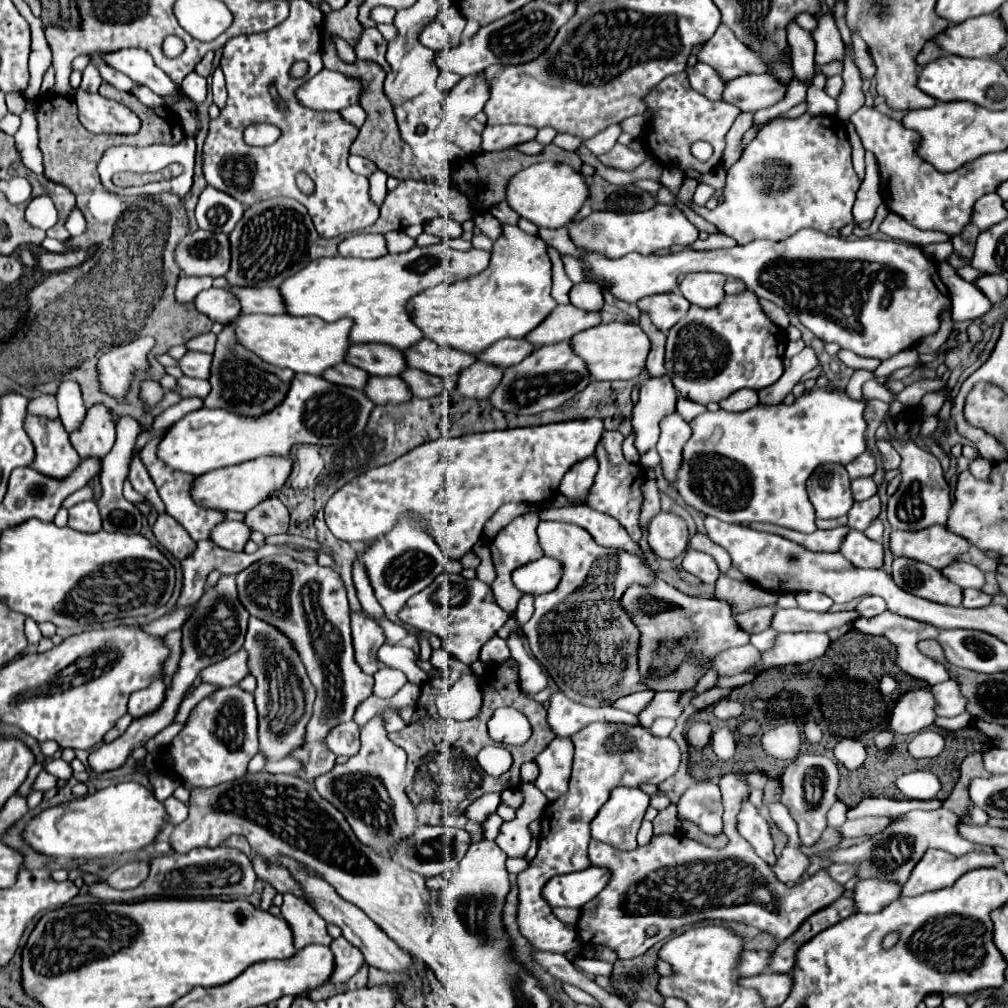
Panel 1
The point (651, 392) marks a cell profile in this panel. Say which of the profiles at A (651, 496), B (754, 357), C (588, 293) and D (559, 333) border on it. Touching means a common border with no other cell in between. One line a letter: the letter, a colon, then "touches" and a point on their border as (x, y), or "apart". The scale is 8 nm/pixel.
A: apart
B: touches (672, 383)
C: apart
D: apart

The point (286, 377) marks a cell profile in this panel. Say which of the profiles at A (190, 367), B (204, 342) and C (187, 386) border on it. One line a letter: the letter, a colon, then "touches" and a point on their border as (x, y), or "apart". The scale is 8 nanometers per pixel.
A: touches (209, 367)
B: touches (215, 344)
C: touches (210, 389)

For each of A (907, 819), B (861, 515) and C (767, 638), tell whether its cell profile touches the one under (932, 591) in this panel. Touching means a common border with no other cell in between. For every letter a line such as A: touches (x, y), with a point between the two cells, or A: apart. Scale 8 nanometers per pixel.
A: apart
B: apart
C: apart

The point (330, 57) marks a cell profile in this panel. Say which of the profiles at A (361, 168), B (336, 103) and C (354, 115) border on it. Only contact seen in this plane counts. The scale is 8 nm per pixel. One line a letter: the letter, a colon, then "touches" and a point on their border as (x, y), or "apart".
A: touches (366, 158)
B: touches (350, 75)
C: touches (364, 113)

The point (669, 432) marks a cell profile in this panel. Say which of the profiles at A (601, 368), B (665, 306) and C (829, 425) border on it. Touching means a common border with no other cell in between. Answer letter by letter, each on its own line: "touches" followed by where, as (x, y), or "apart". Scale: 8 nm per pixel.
A: apart
B: apart
C: touches (681, 452)

